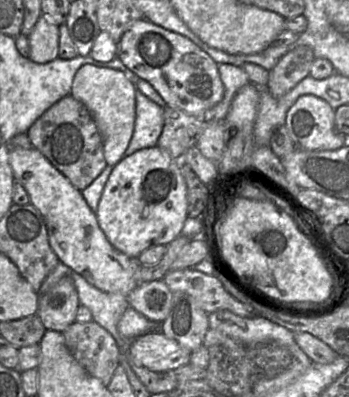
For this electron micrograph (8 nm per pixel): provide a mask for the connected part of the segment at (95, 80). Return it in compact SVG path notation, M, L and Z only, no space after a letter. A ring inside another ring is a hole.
M83 65L75 74L70 95L80 101L92 114L103 138L107 165L114 167L123 159L135 126L136 85L123 72L112 68Z

